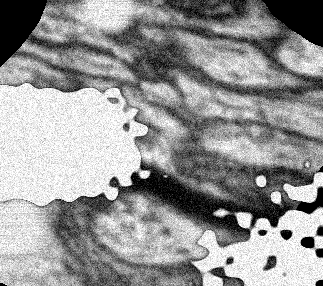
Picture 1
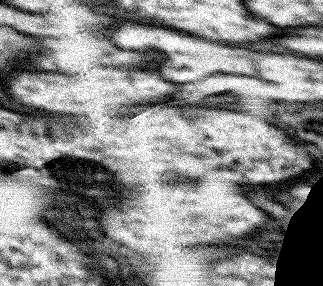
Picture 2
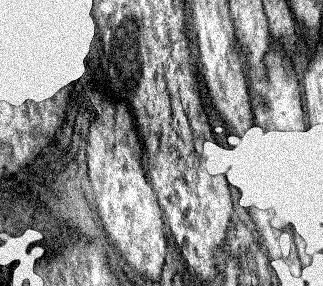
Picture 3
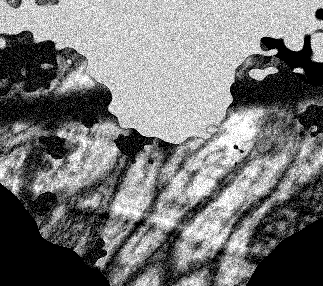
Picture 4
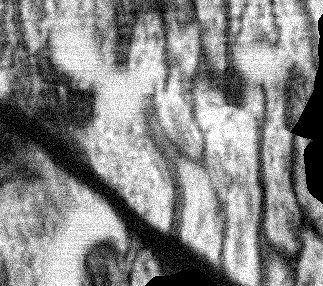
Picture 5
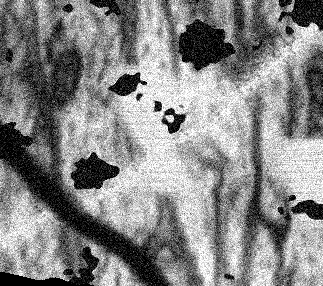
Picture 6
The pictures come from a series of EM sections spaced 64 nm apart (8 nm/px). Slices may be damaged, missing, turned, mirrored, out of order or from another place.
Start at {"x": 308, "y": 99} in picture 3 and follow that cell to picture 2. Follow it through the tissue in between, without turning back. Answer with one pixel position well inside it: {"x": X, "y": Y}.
{"x": 220, "y": 19}

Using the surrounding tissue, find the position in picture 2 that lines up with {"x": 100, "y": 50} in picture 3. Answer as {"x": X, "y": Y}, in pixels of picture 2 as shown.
{"x": 65, "y": 191}

